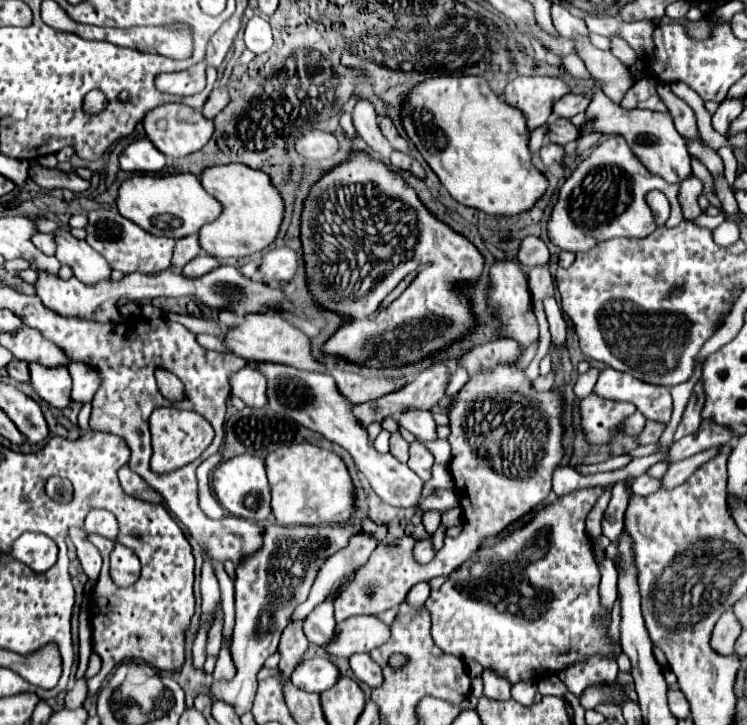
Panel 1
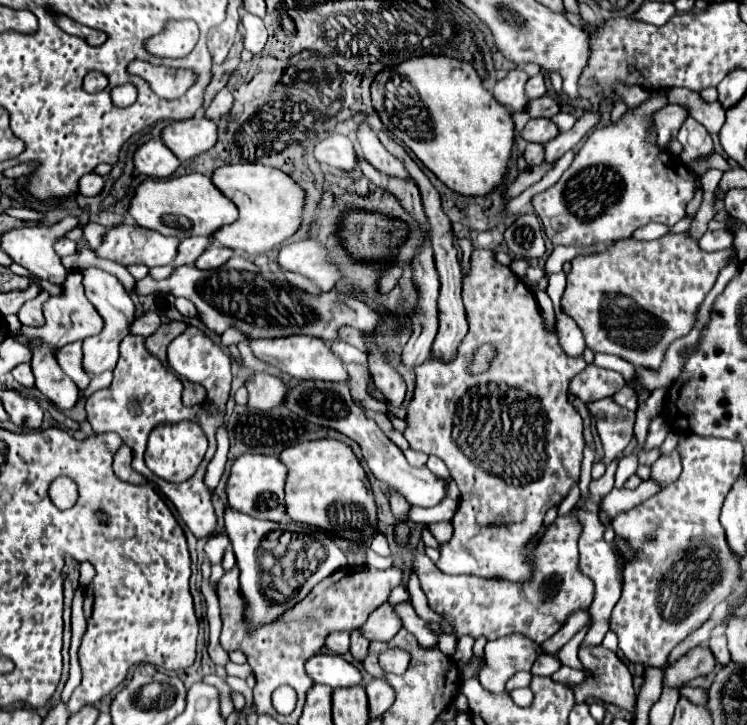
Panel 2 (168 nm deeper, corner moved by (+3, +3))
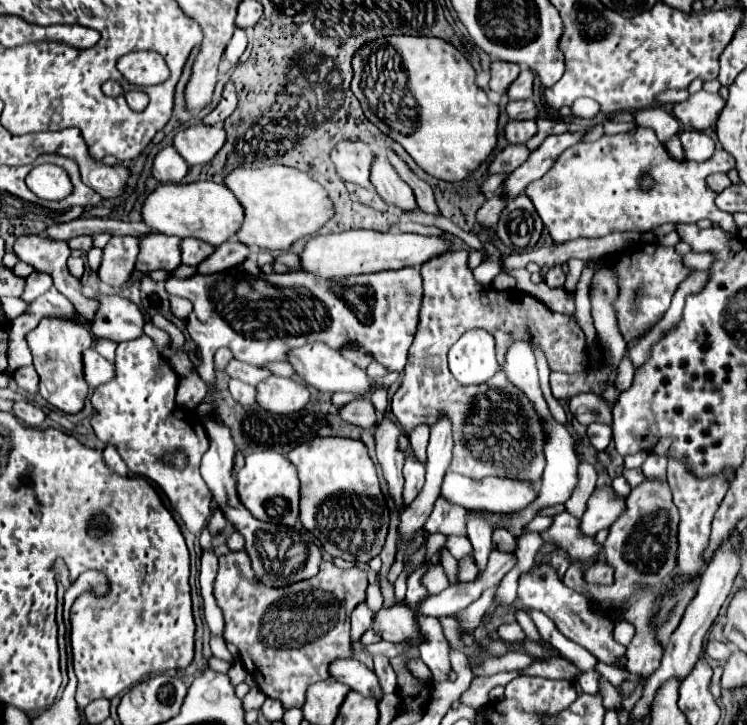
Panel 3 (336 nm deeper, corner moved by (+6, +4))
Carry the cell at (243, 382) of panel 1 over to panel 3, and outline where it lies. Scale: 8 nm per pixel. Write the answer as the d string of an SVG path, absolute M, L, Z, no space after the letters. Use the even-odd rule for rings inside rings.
M276 375L260 383L256 391L258 391L258 397L256 397L258 405L266 411L280 413L280 415L302 411L310 401L310 391L306 389L304 383L296 379L276 377Z

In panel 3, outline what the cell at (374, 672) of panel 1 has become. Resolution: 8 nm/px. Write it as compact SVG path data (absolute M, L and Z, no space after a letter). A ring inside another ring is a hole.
M358 603L356 609L352 611L352 639L358 641L362 637L362 633L372 627L374 621L374 613L370 611L370 607L364 603Z

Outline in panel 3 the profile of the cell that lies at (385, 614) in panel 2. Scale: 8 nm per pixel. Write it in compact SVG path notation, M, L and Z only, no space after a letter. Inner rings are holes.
M404 603L380 609L374 617L374 631L382 639L388 639L392 643L408 643L408 647L418 647L424 643L414 613Z

